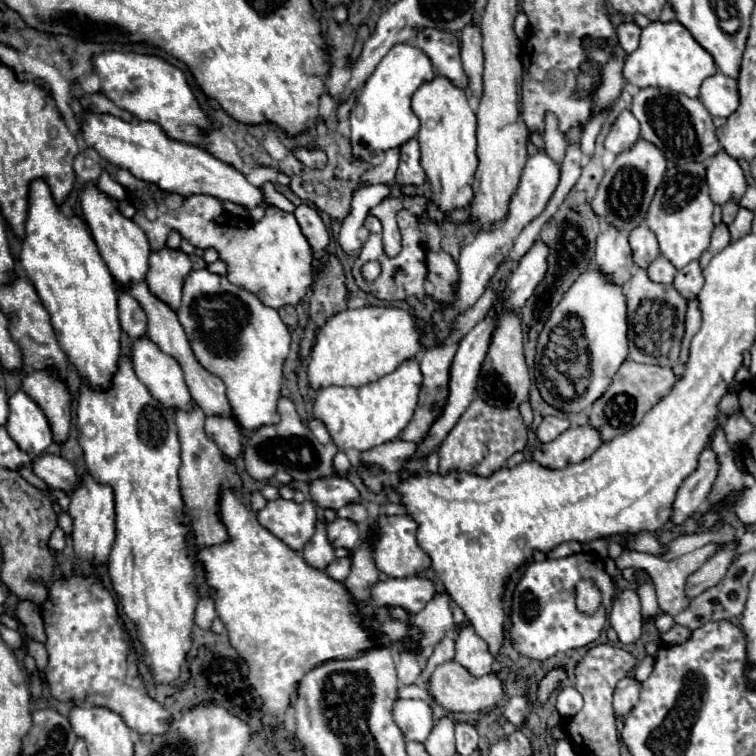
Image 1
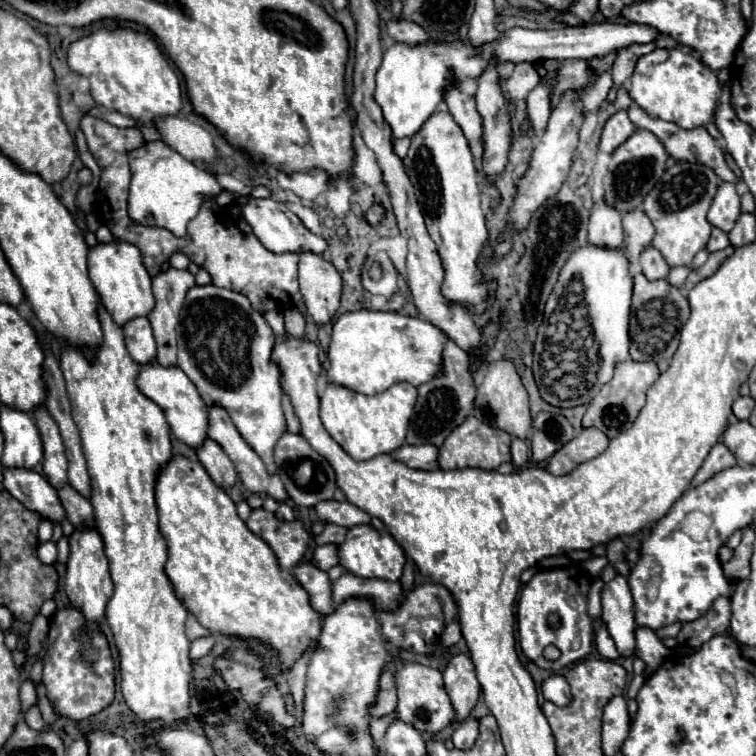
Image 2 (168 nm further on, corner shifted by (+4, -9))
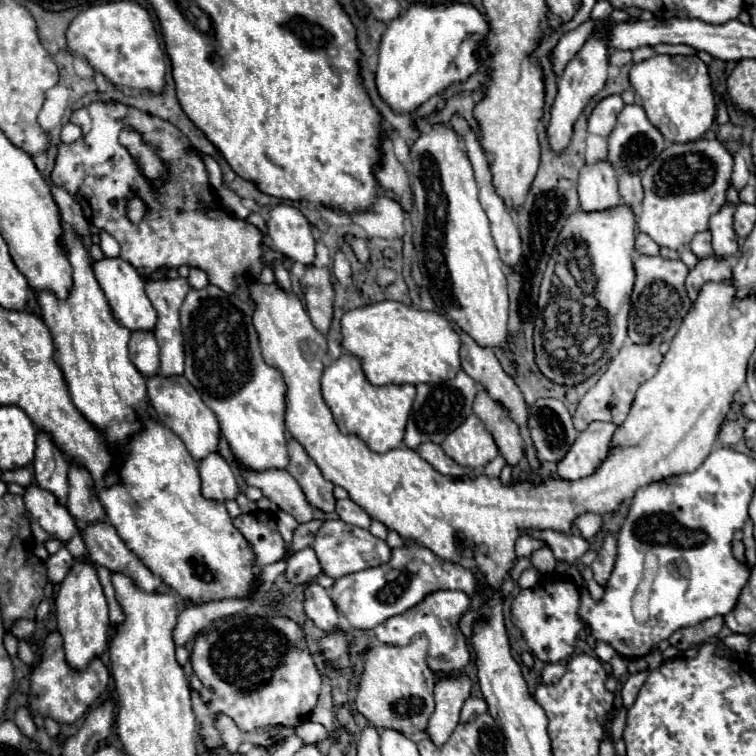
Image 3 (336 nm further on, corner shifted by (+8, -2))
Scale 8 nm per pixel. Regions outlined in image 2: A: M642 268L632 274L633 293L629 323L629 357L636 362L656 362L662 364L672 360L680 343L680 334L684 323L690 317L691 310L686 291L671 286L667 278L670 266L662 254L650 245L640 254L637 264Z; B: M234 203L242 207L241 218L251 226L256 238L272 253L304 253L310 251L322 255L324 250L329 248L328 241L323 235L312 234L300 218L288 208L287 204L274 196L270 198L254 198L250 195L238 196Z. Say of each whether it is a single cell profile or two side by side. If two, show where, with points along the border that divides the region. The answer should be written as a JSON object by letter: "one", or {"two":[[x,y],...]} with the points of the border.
{"A":{"two":[[638,271],[650,280],[660,278],[666,280]]},"B":"one"}

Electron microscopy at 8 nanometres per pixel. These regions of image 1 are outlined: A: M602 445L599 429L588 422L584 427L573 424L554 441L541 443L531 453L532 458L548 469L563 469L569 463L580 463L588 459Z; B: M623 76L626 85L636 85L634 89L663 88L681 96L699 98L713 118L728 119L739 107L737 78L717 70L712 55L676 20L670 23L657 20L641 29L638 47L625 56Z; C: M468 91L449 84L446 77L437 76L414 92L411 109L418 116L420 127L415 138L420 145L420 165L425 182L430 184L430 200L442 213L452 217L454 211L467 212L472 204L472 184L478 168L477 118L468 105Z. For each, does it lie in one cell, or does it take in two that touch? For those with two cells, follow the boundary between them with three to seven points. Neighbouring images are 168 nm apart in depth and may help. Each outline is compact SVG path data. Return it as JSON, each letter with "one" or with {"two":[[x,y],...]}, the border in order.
{"A":"one","B":{"two":[[717,70],[700,85],[699,97]]},"C":"one"}

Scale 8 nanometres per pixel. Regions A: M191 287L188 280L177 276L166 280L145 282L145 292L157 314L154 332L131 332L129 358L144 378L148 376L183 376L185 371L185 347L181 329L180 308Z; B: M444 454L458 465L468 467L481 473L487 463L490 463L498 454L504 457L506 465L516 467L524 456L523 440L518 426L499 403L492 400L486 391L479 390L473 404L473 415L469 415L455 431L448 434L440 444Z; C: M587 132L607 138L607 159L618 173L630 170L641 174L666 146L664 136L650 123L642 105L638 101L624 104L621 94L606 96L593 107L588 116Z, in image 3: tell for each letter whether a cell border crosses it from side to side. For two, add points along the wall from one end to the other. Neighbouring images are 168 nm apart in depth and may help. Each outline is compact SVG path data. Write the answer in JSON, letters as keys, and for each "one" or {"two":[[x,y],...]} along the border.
{"A":{"two":[[153,333],[158,348],[159,373]]},"B":{"two":[[473,414],[480,419],[495,442],[499,453]]},"C":{"two":[[625,104],[617,114],[615,124],[607,137]]}}

